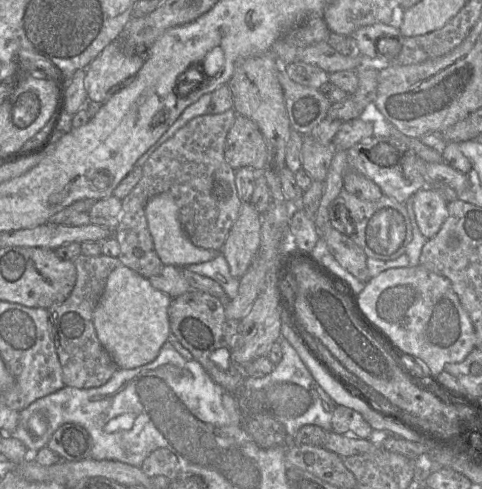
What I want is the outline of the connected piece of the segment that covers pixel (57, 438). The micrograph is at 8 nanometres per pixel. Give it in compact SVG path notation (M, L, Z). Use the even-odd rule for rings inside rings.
M65 423L52 434L46 447L56 452L61 460L80 461L91 457L92 439L87 430L81 425Z

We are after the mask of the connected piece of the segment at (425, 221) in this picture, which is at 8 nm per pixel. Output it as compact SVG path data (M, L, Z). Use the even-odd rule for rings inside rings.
M431 186L424 187L413 195L413 210L420 232L428 240L441 229L448 216L448 202L442 193Z

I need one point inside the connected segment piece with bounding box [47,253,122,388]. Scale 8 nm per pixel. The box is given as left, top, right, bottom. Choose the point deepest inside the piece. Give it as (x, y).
(85, 363)

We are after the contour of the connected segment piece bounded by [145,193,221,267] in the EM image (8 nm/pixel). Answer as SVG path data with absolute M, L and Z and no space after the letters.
M162 193L149 199L145 207L145 215L151 232L155 250L164 265L188 267L215 259L221 251L203 249L195 246L184 232L179 220L179 210L175 198Z

